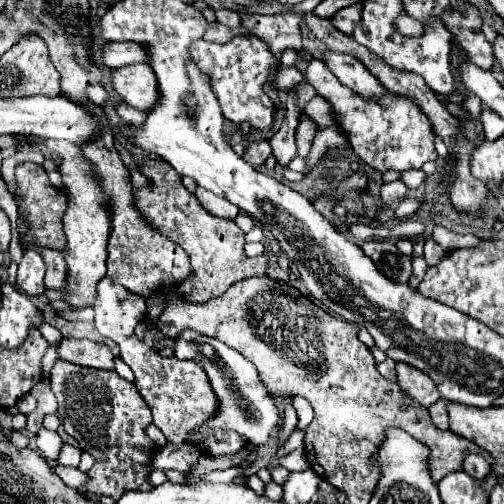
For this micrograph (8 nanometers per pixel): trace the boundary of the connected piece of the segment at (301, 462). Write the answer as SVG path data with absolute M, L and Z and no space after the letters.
M294 450L294 452L290 452L288 456L278 458L278 464L280 464L282 468L290 470L290 472L310 468L310 464L308 464L308 460L306 460L306 452L304 452L304 450Z

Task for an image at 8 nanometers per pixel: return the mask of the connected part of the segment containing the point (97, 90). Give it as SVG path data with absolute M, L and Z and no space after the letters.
M90 86L90 88L86 90L86 98L88 98L92 104L102 104L102 102L106 102L108 94L106 94L106 90L104 90L102 86Z

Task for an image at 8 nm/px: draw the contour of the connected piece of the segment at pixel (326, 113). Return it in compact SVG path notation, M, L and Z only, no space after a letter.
M322 96L312 98L312 100L306 104L304 114L316 124L316 130L324 130L324 128L330 128L330 126L334 124L330 104L328 104Z

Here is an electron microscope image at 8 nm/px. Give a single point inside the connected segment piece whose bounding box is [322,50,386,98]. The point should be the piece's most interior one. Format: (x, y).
(350, 72)

